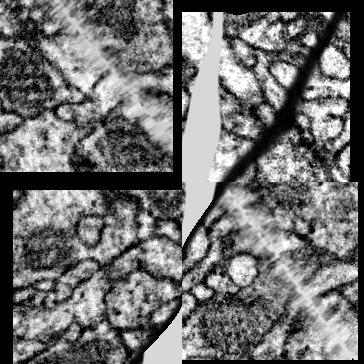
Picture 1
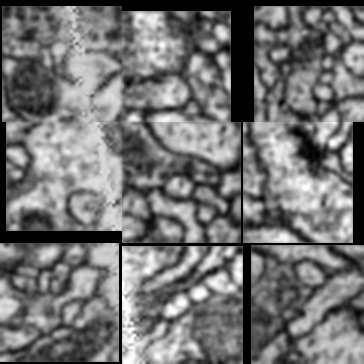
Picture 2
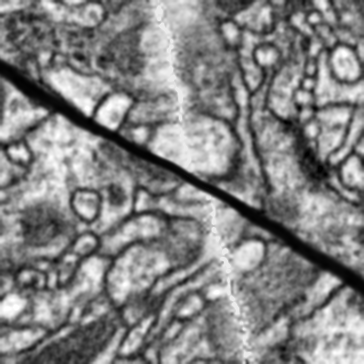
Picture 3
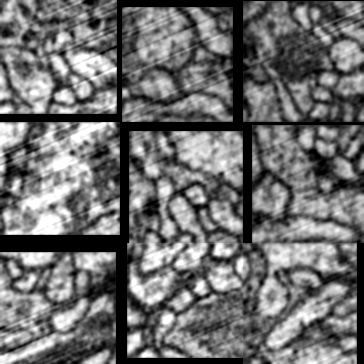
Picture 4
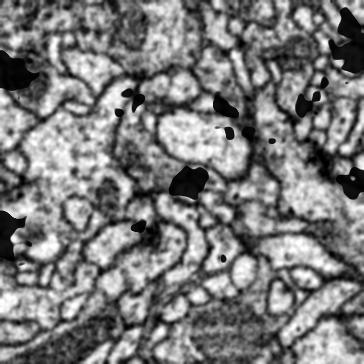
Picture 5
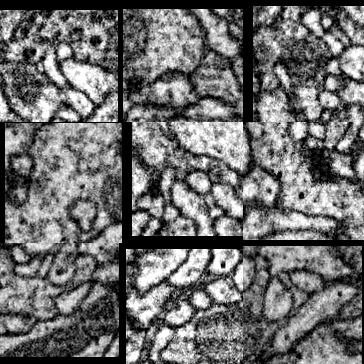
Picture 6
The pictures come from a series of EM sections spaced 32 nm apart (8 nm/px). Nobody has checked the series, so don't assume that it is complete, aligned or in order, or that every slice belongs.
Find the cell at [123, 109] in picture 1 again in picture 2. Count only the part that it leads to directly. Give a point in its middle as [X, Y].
[134, 121]

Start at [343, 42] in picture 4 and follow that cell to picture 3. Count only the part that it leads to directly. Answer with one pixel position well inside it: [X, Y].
[343, 61]

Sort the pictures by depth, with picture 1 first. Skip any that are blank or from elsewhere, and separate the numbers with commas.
1, 3, 2, 5, 6, 4

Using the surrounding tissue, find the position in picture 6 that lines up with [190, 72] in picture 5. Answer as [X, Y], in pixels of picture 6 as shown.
[191, 80]

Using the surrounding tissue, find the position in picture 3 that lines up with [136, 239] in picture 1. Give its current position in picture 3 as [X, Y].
[132, 213]

